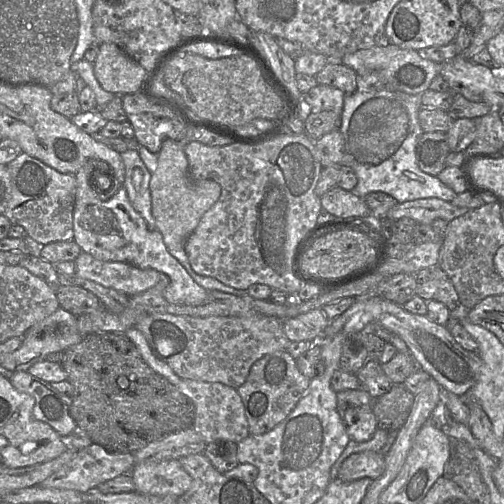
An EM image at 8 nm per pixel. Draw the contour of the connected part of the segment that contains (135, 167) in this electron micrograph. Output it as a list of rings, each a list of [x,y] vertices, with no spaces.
[[[137,150],[120,153],[125,166],[123,186],[134,209],[142,216],[150,229],[156,229],[152,216],[150,179],[151,173],[142,162]]]

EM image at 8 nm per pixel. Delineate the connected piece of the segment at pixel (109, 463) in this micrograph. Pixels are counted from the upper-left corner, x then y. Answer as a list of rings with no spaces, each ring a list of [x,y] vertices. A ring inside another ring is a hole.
[[[92,443],[76,451],[74,457],[69,462],[42,481],[39,486],[87,493],[89,490],[97,488],[100,484],[108,480],[122,474],[130,473],[134,465],[134,453],[108,451],[101,445]]]

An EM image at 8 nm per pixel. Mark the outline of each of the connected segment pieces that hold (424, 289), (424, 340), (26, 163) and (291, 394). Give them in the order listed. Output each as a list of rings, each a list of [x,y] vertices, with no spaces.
[[[438,265],[420,270],[415,279],[417,295],[425,301],[441,302],[450,311],[460,304],[453,283]]]
[[[385,301],[383,312],[374,322],[396,334],[406,343],[418,367],[429,374],[440,385],[443,392],[466,396],[477,382],[481,367],[478,352],[462,348],[446,325],[436,324],[426,315],[412,314],[390,301]]]
[[[24,152],[8,163],[7,169],[11,178],[11,194],[3,215],[10,223],[22,226],[36,248],[72,240],[76,194],[74,175],[58,172]]]
[[[277,351],[257,360],[246,381],[236,388],[244,405],[250,434],[260,435],[275,428],[292,412],[309,386],[310,379],[301,373],[296,359],[288,351]]]

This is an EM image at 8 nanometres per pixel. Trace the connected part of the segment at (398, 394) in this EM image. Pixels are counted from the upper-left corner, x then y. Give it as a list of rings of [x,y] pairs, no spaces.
[[[403,384],[392,385],[389,392],[375,399],[372,404],[378,428],[388,433],[398,432],[406,423],[414,400],[415,395]]]

